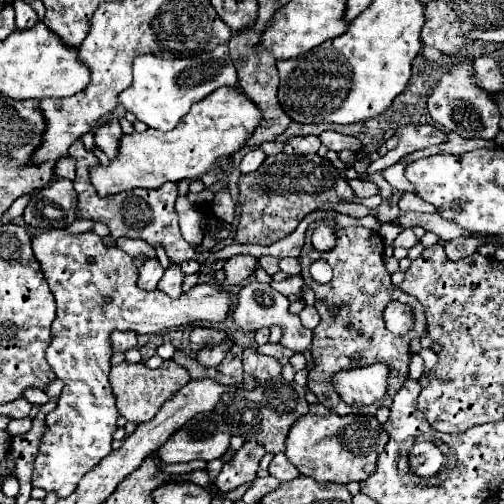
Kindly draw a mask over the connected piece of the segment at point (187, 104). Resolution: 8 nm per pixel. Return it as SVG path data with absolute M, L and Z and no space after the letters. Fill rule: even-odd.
M220 45L210 53L200 53L184 59L162 59L156 55L142 55L134 59L134 81L118 97L120 105L134 113L138 121L160 131L172 131L196 101L202 101L218 87L236 87L238 77L230 61L228 47Z

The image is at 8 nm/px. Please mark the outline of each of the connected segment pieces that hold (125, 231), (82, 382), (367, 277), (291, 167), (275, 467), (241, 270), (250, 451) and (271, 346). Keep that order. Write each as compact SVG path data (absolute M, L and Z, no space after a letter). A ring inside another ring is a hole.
M81 139L75 141L68 151L68 156L76 162L76 179L74 189L78 191L78 217L102 221L110 227L110 235L116 237L140 237L146 239L150 245L162 245L174 263L182 263L188 259L196 259L204 263L204 257L194 253L194 247L188 245L178 227L178 215L174 211L174 201L178 195L178 187L174 183L166 183L158 189L128 189L126 193L116 193L114 197L98 197L94 193L94 185L90 183L90 167L100 165L94 153L87 151Z
M48 229L32 237L32 249L42 265L44 279L48 281L58 303L56 319L52 323L52 343L46 349L46 361L50 363L56 377L66 383L56 409L46 415L46 433L40 443L40 455L34 461L32 487L42 487L44 491L56 491L60 497L68 497L76 489L84 473L88 473L94 465L100 463L102 457L106 457L112 451L112 435L118 429L116 421L120 419L120 413L114 405L114 395L108 383L112 357L110 333L160 333L164 329L192 325L196 321L222 323L228 315L228 307L232 301L222 287L212 283L200 283L192 287L188 293L182 293L178 299L166 297L166 293L162 293L160 289L138 289L136 261L120 247L106 247L94 231L72 235L66 229Z
M324 221L312 223L306 231L306 243L302 247L300 253L300 265L302 265L302 277L304 283L308 287L314 289L316 293L316 309L320 313L320 325L312 331L314 333L314 341L312 341L312 359L314 359L314 367L308 375L308 389L318 397L318 401L322 405L326 405L328 409L336 411L338 415L354 415L356 409L350 409L350 405L346 405L336 391L330 387L330 375L334 371L340 371L344 367L352 367L352 365L370 365L376 361L384 361L392 367L392 381L390 381L390 389L388 389L388 397L382 399L380 407L390 407L394 395L398 393L398 389L402 387L402 383L408 379L408 365L410 365L410 339L412 337L424 337L428 335L426 331L426 315L424 315L424 307L420 301L416 301L416 297L400 291L400 287L392 285L390 281L390 273L384 265L384 243L382 237L376 231L364 229L364 227L350 227L350 229L338 229L336 231L336 247L332 251L318 251L314 249L314 245L310 243L312 231L322 225ZM316 259L328 259L328 263L334 269L334 277L330 283L320 285L316 281L312 281L308 267L312 261ZM390 301L402 301L402 303L412 303L414 307L414 317L416 317L416 325L414 325L414 333L398 337L394 333L390 333L384 325L384 309ZM332 307L338 309L338 313L332 313Z
M268 155L264 163L248 175L242 175L238 181L238 203L240 215L236 225L236 243L260 243L270 245L278 239L288 237L298 223L328 203L346 203L356 195L348 181L340 177L338 169L320 155Z
M284 453L274 455L274 459L272 459L270 467L268 467L268 473L270 473L272 477L280 479L280 481L290 481L290 479L294 479L294 477L300 475L298 469L296 469L288 459L286 459Z
M246 255L230 257L224 265L224 273L226 273L224 285L240 285L254 271L256 271L256 259L254 257L246 257Z
M254 441L244 443L236 451L236 455L228 463L224 463L220 475L214 481L216 487L220 491L232 491L240 485L246 485L246 483L254 481L256 471L258 471L258 463L264 457L264 453L266 451L262 449L262 445L258 445Z
M266 343L266 345L260 345L260 347L258 347L258 353L264 353L264 355L270 355L270 357L276 357L276 359L292 357L292 355L294 355L294 351L282 347L280 343Z

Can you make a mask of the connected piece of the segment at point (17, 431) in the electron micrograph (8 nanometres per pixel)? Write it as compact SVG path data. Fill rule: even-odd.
M24 417L24 419L10 419L6 431L10 431L12 437L14 437L14 435L22 435L22 433L30 431L30 427L32 427L32 419L30 419L30 417Z

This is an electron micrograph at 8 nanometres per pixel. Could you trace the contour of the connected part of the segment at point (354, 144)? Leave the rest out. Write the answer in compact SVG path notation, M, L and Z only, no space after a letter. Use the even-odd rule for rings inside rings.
M322 131L320 133L320 141L322 141L322 145L326 145L332 151L344 151L344 149L358 151L362 147L360 139L350 137L350 135L342 135L338 131Z

